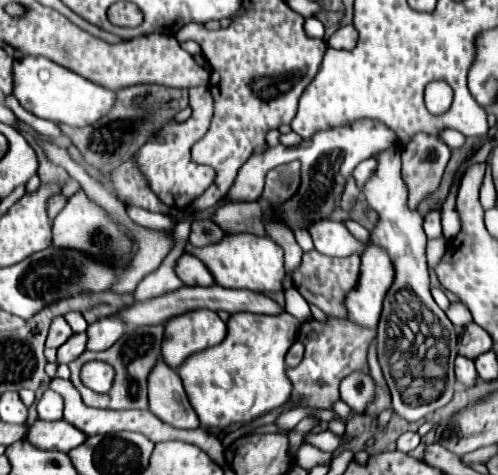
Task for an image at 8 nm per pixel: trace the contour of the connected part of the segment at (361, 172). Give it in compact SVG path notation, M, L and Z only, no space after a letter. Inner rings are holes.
M370 157L370 159L366 159L366 161L362 161L362 163L358 163L356 165L356 169L354 169L354 177L356 177L356 181L358 181L358 185L362 187L364 183L366 183L366 179L372 175L372 171L376 169L376 161L374 161L374 157Z

